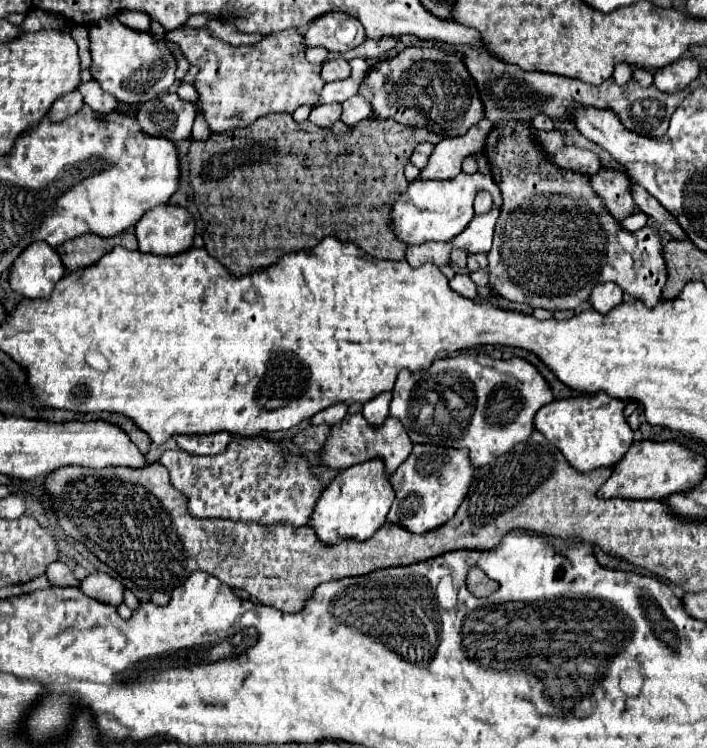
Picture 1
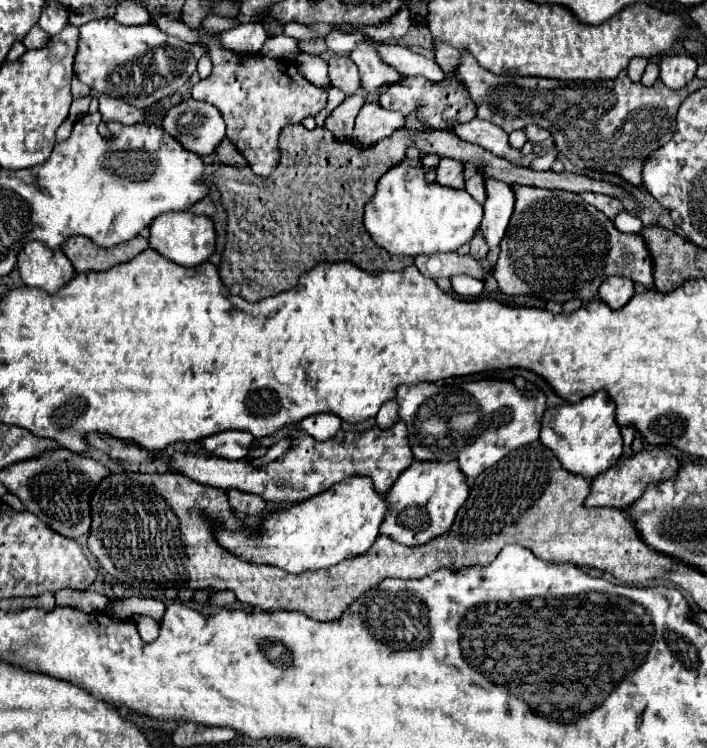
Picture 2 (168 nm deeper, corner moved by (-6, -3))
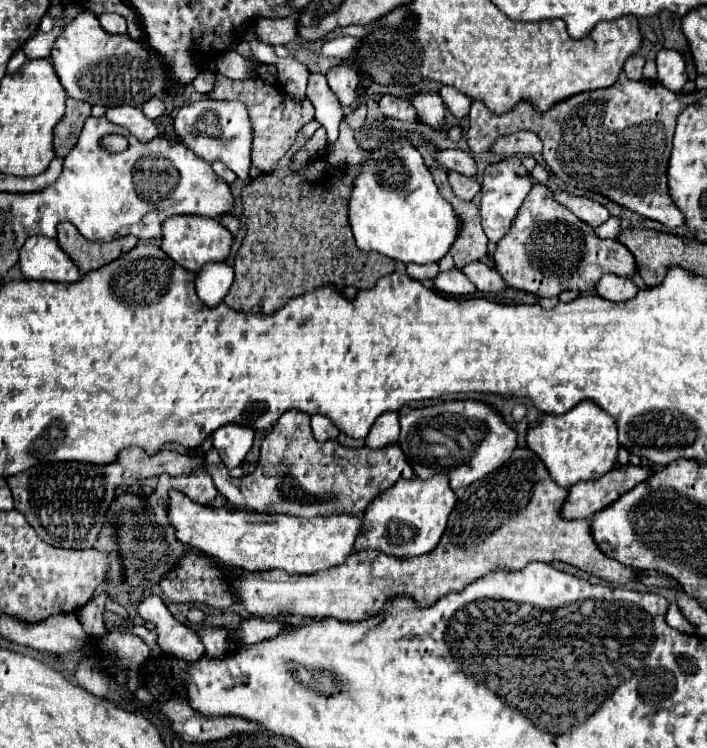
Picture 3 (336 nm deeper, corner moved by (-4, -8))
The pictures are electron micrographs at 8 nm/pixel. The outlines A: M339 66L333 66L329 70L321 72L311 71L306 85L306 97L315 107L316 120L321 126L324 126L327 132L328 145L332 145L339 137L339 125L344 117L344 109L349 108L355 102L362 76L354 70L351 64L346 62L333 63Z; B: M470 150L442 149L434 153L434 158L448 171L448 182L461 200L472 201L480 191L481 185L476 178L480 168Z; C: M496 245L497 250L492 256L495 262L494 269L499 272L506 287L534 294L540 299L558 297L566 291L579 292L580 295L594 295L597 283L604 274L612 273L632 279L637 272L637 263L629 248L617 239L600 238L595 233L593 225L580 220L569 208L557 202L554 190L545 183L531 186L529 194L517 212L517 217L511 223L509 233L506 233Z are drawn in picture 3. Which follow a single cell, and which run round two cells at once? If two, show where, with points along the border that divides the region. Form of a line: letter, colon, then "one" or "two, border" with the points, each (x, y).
A: two, border (324, 72), (323, 75), (328, 87), (343, 109)
B: two, border (448, 171), (457, 171), (466, 177), (475, 179)
C: one

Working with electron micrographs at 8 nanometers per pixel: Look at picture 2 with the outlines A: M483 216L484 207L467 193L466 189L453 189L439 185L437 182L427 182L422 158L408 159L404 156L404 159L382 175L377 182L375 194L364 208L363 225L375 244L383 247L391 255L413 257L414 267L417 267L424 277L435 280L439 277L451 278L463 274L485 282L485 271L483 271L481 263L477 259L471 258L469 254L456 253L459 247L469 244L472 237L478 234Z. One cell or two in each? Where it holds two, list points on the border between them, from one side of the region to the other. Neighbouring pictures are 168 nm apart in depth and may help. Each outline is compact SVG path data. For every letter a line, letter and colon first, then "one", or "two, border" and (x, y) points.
A: two, border (455, 252), (439, 251), (432, 254), (419, 254), (414, 258)

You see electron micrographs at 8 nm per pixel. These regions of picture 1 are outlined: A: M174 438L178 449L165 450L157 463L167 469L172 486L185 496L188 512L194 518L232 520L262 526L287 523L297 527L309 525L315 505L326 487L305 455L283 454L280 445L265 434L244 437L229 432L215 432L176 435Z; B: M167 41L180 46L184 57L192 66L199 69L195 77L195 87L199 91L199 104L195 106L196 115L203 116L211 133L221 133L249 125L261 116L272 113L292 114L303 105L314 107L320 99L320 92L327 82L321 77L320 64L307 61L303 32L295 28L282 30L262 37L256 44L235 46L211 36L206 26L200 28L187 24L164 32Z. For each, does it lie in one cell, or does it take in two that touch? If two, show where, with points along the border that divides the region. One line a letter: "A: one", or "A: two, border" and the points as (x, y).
A: two, border (231, 435), (228, 444), (222, 451), (216, 454), (194, 454), (180, 448), (178, 449)
B: one

